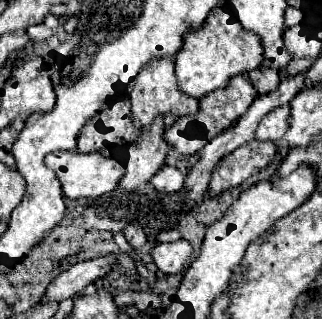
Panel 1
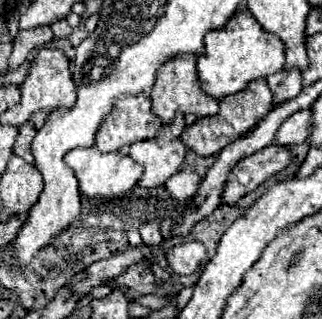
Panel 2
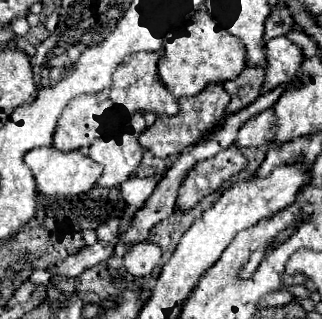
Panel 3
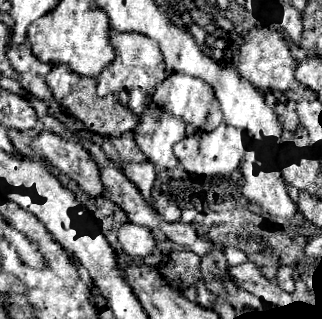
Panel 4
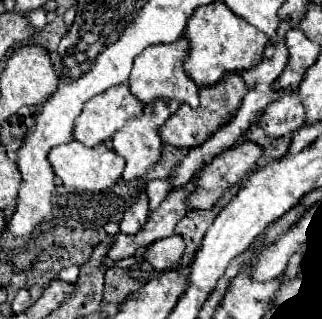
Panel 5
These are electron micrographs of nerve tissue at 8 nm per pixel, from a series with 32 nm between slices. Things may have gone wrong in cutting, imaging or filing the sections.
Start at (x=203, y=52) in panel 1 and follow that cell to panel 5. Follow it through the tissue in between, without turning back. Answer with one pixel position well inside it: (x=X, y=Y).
(x=221, y=43)

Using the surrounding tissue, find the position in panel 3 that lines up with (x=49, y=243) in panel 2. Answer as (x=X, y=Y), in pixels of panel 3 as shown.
(x=7, y=244)

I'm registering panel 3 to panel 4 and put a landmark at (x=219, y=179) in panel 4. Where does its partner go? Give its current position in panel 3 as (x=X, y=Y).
(x=55, y=197)

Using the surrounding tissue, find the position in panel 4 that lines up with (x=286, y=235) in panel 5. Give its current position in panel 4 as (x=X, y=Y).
(x=16, y=228)

